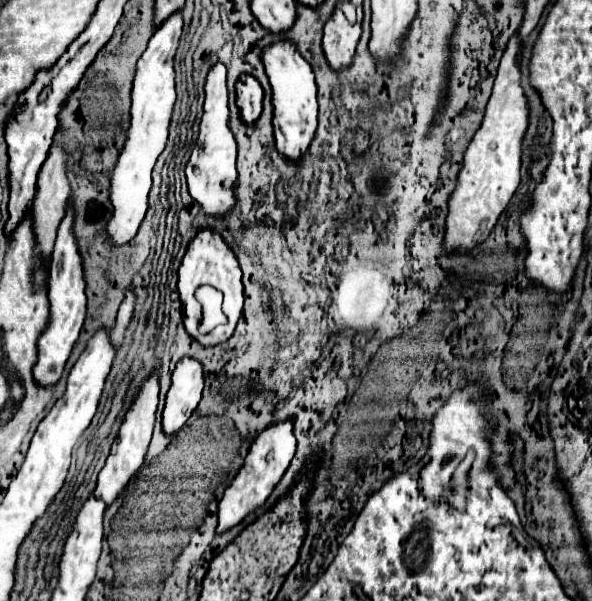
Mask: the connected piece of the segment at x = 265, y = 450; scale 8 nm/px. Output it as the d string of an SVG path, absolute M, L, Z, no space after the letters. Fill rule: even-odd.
M277 423L267 427L251 445L249 457L245 457L245 465L239 469L237 477L231 481L231 485L225 489L223 499L219 501L219 525L217 535L233 529L239 525L249 513L259 509L275 489L275 485L285 475L291 459L295 455L295 435L291 423Z

